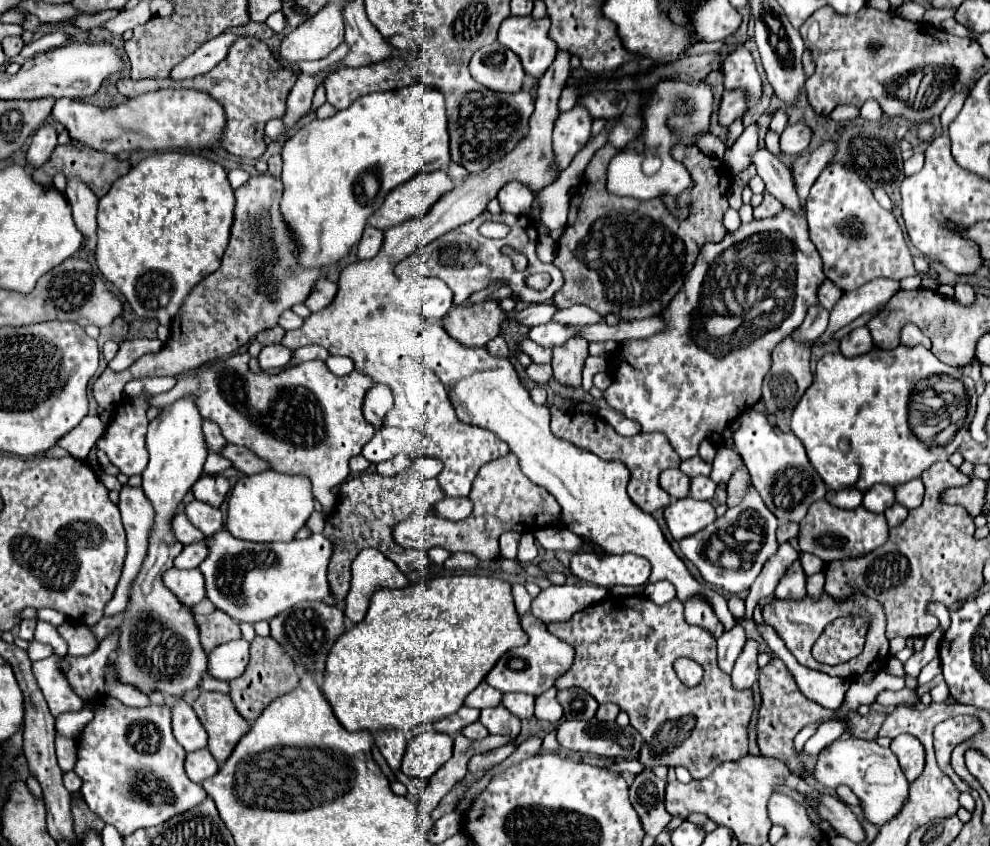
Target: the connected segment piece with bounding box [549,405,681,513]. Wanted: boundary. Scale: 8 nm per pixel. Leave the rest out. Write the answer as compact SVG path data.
M551 405L549 409L557 411L557 417L567 417L567 441L575 445L587 445L587 451L599 455L601 459L619 459L629 467L631 479L627 492L632 501L643 511L653 513L655 509L663 509L669 505L671 497L661 489L659 473L669 467L679 467L681 459L671 447L671 443L667 441L667 437L663 437L663 433L637 433L633 437L623 437L597 413L589 413L589 415L583 415L577 411L563 413Z

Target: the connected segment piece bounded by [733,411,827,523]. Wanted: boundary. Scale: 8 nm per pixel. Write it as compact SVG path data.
M743 413L741 429L735 433L733 441L751 473L751 481L759 491L763 503L779 521L799 523L805 517L807 509L825 497L827 485L809 463L803 443L793 433L783 433L779 427L771 425L761 413Z

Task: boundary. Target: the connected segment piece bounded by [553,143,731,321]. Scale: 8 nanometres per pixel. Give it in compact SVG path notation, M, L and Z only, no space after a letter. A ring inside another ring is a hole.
M611 143L603 145L591 163L585 169L585 175L577 187L577 193L571 199L571 211L569 211L569 221L565 227L565 233L561 241L557 243L557 255L555 255L555 265L563 273L563 287L555 293L553 303L559 309L571 307L575 303L589 305L601 315L607 313L617 313L623 321L633 321L633 319L645 319L657 315L667 303L679 293L683 287L683 279L687 271L693 267L699 249L707 241L719 241L727 229L723 227L721 219L725 209L729 207L727 203L727 191L729 191L729 167L725 161L719 161L715 157L703 155L697 147L687 147L687 145L675 145L673 147L673 157L677 161L683 161L687 165L687 171L691 173L695 185L687 189L687 193L679 193L679 207L691 209L689 217L679 221L665 205L663 199L651 199L651 201L639 201L633 197L615 197L607 193L605 189L605 177L607 177L607 165L609 161L621 153L621 149L615 149Z

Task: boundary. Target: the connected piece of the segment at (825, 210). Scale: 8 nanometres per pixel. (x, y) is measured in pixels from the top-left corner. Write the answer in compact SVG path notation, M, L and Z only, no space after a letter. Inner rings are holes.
M829 163L813 183L807 197L807 221L809 239L815 243L823 261L823 273L841 291L853 291L877 277L901 281L903 277L918 275L931 278L938 286L942 285L931 267L926 274L916 271L893 213L885 211L875 201L869 185L843 163Z

